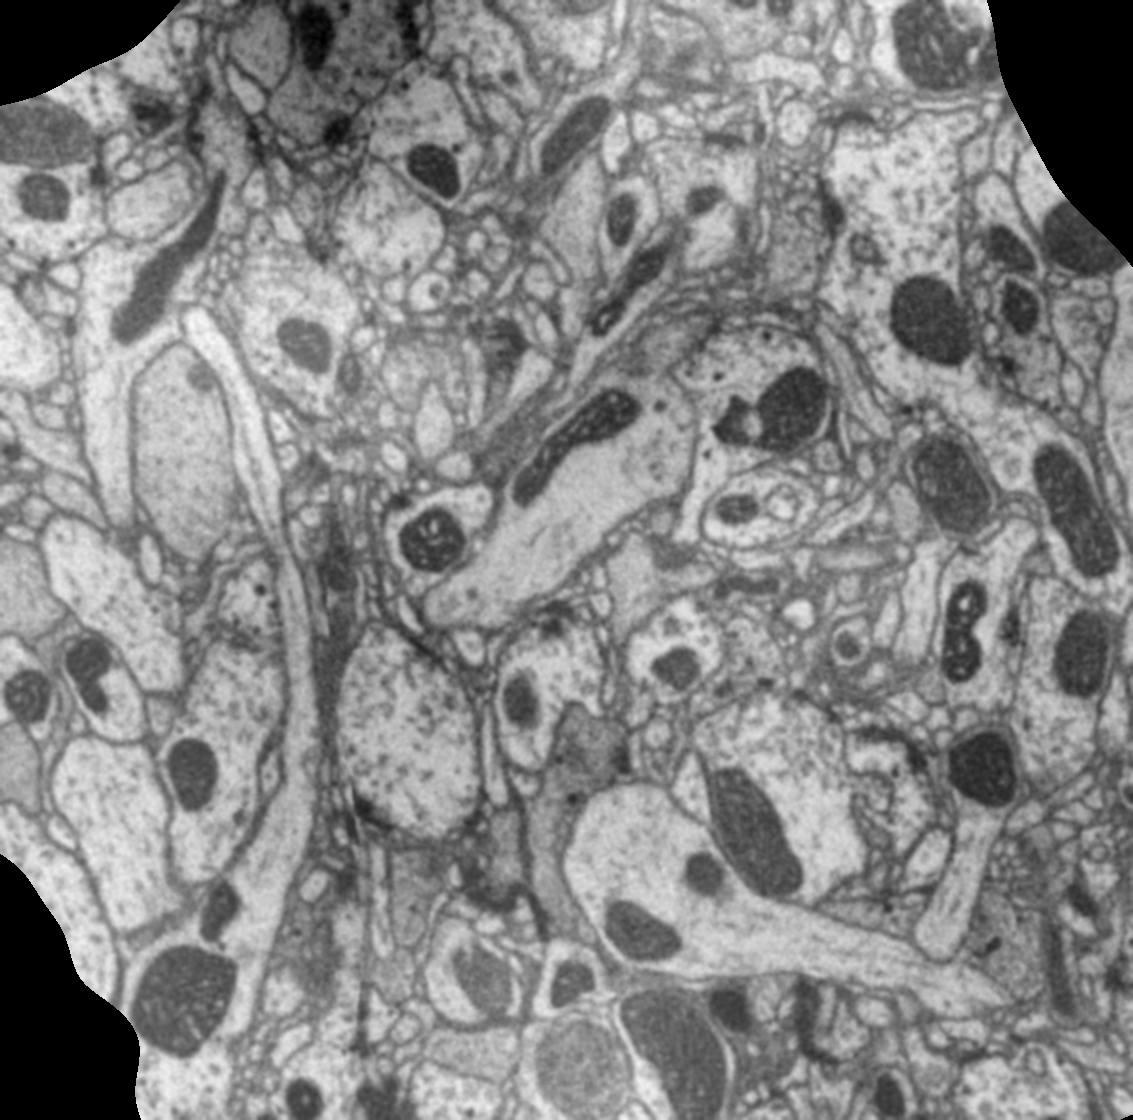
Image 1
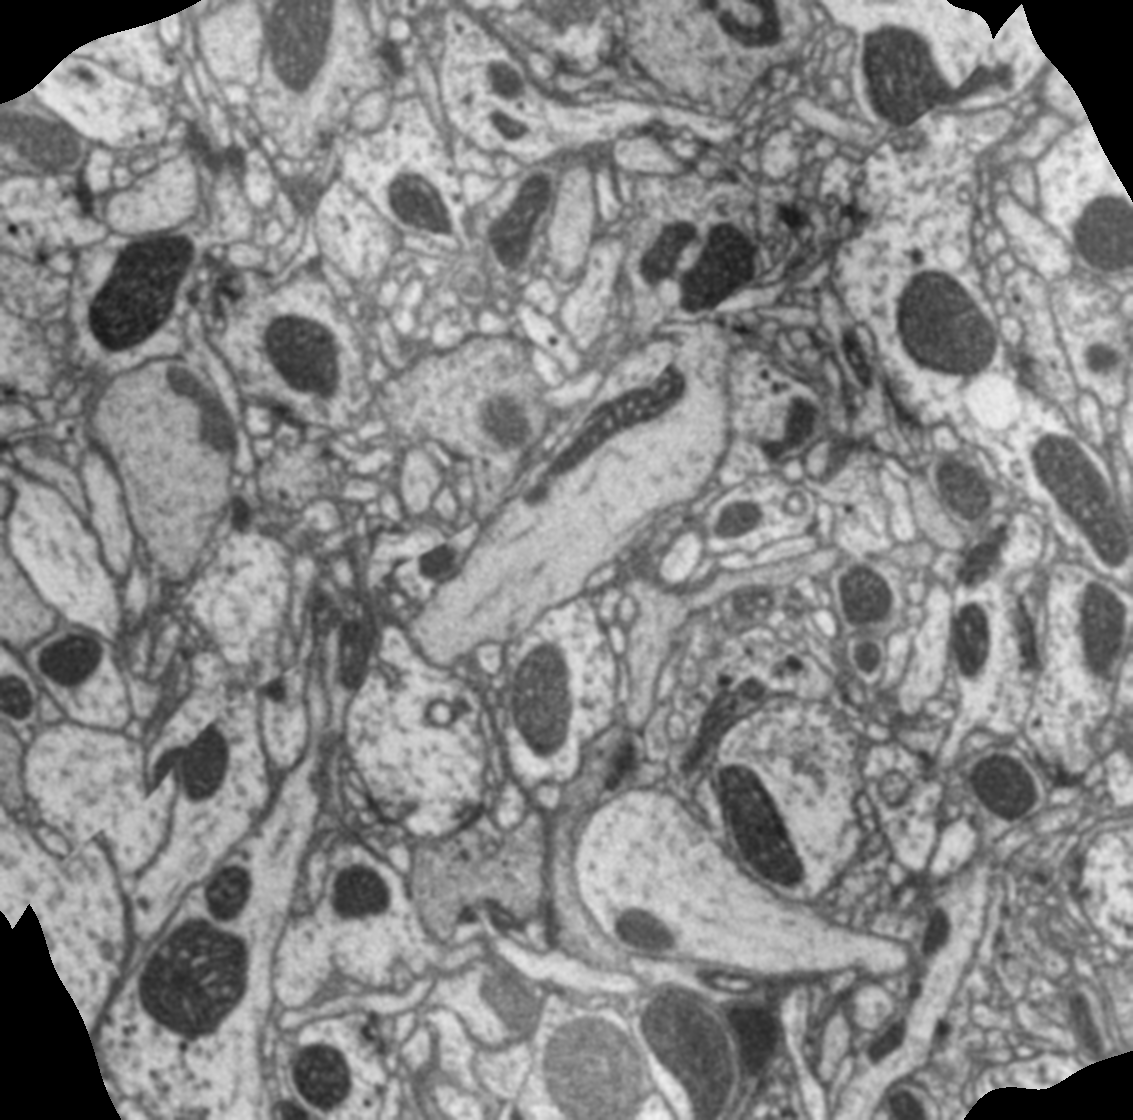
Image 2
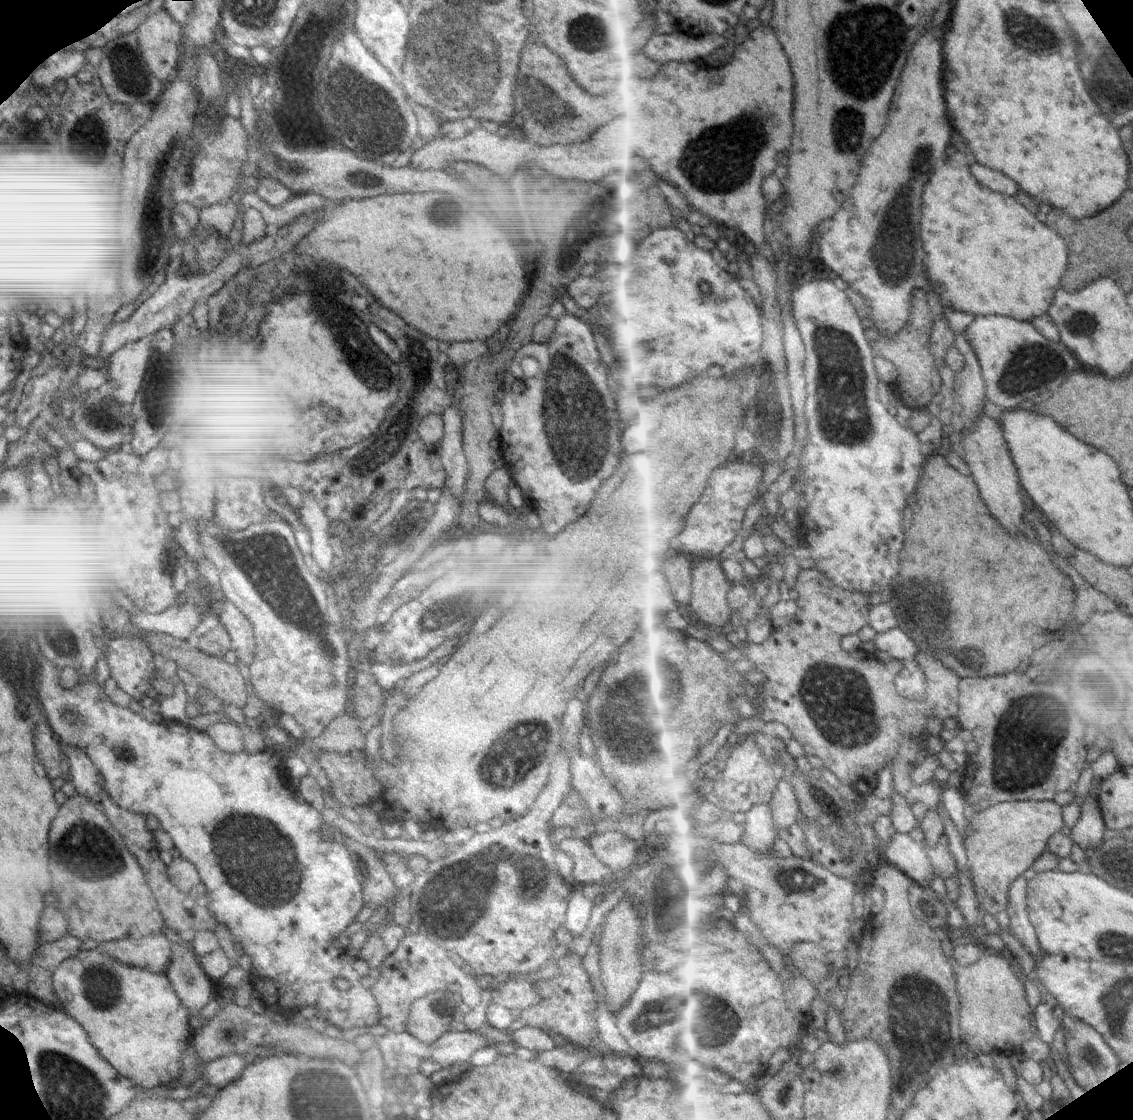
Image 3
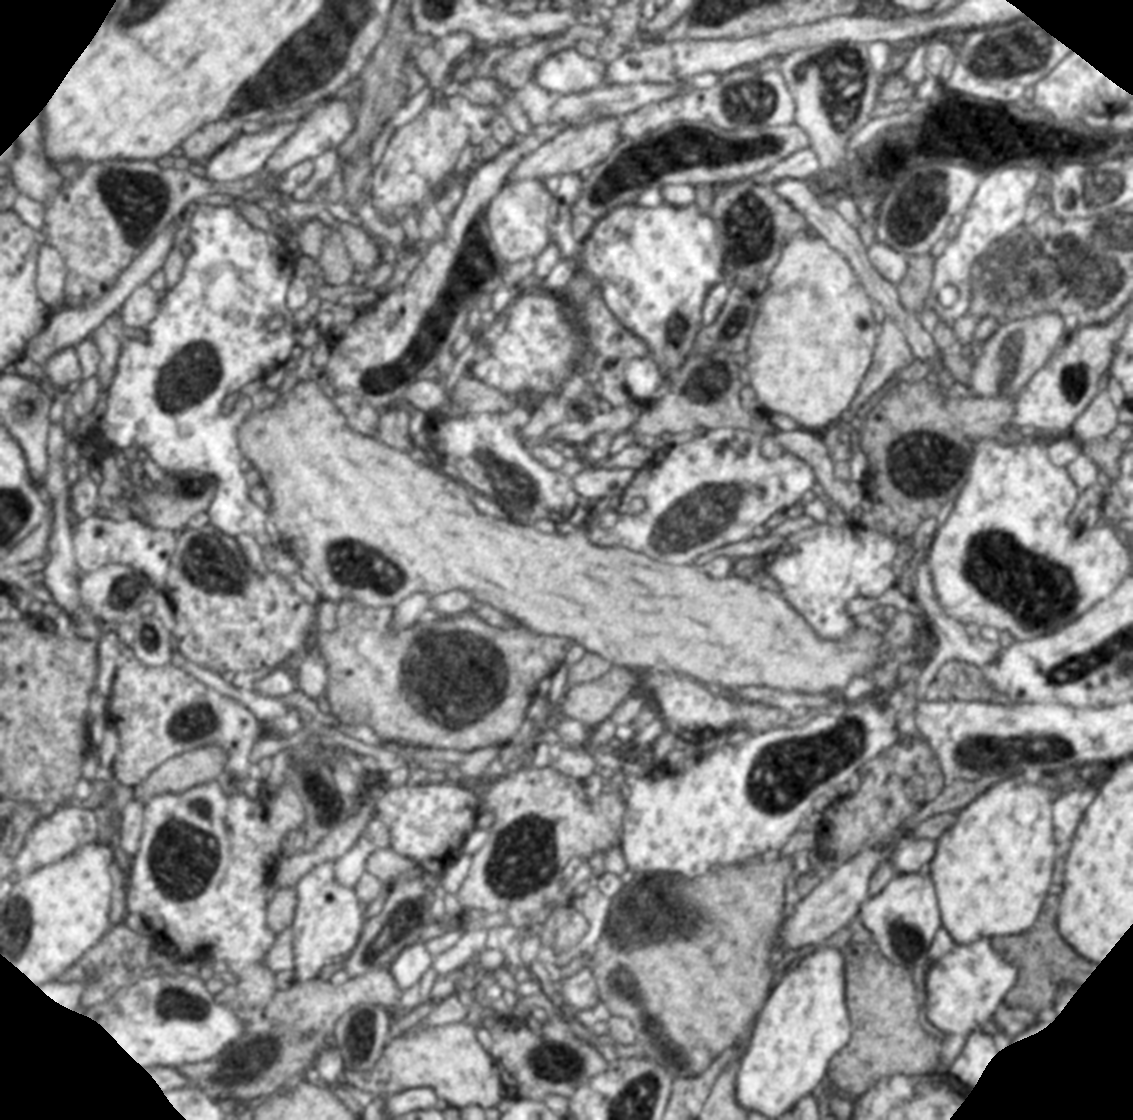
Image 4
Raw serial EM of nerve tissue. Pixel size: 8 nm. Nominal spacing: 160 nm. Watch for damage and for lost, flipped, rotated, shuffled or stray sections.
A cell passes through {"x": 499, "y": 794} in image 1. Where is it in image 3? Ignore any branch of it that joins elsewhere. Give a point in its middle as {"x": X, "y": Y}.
{"x": 585, "y": 289}

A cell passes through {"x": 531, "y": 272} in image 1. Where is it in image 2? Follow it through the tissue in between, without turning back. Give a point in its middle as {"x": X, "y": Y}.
{"x": 540, "y": 294}

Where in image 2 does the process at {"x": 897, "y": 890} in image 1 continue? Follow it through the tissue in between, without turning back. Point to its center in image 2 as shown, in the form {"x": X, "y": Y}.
{"x": 959, "y": 845}

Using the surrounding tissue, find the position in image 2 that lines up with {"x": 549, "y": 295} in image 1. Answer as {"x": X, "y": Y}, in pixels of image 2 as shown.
{"x": 535, "y": 322}

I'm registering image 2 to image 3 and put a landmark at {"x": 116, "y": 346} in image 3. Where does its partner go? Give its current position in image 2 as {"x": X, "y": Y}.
{"x": 979, "y": 857}

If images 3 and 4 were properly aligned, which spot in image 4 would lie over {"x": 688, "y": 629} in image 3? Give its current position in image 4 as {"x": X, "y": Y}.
{"x": 535, "y": 704}

